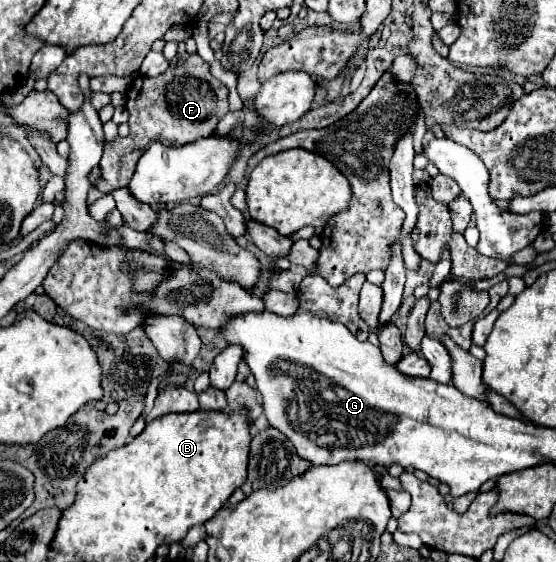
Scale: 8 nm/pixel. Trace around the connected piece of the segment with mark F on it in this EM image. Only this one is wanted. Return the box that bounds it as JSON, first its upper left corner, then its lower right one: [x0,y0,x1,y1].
[94,54,228,194]

